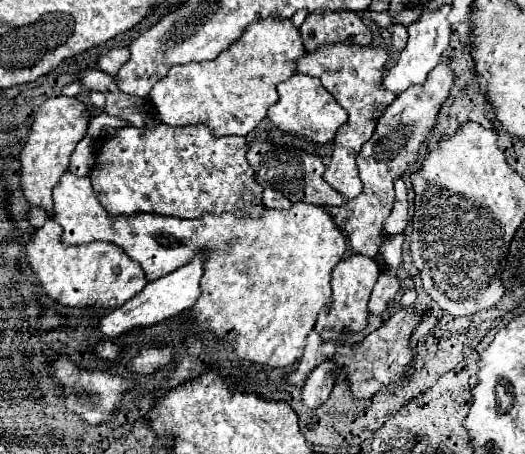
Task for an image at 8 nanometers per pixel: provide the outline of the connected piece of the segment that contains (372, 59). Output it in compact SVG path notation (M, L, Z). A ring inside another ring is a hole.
M347 43L323 45L321 49L305 53L301 59L297 59L295 73L305 73L305 75L311 75L311 77L319 77L323 87L349 113L349 121L335 135L335 141L333 141L335 149L333 149L333 155L331 155L331 163L329 163L329 169L323 175L325 181L329 185L333 185L333 189L337 189L347 199L357 197L363 189L355 157L361 151L361 145L371 139L377 119L385 113L387 105L391 105L393 99L397 97L391 91L381 89L389 59L391 59L391 53L385 51L383 47L373 47L373 45L361 47L361 45L347 45Z

